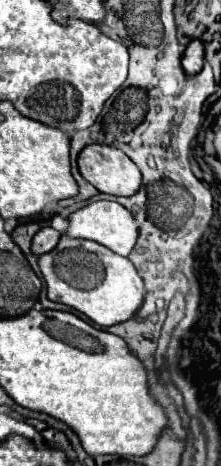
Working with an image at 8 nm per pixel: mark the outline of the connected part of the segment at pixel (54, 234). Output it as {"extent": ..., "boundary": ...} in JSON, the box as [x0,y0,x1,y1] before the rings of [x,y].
{"extent":[32,226,60,256],"boundary":[[[44,226],[36,232],[36,236],[32,240],[32,252],[36,256],[42,256],[42,254],[50,252],[58,244],[58,240],[60,240],[60,232],[54,230],[52,226]]]}

